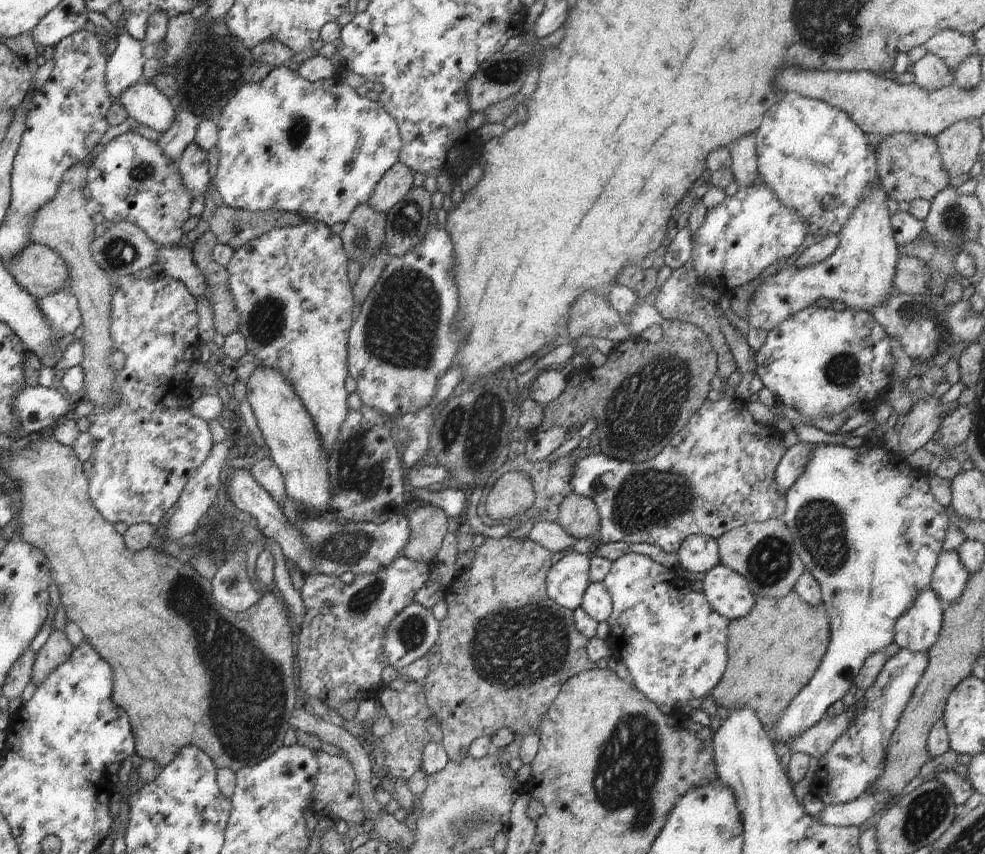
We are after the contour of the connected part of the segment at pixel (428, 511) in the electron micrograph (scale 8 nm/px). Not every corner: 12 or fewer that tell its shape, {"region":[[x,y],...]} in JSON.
{"region":[[423,503],[405,517],[400,556],[429,563],[448,533],[446,512]]}

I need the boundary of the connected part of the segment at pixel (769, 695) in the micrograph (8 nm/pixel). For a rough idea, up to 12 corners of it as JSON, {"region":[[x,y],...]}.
{"region":[[756,597],[728,626],[717,706],[774,733],[831,638],[824,606]]}

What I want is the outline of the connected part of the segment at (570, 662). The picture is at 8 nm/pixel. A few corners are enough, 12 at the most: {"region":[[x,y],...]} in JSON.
{"region":[[485,538],[446,593],[426,704],[460,764],[593,666],[552,553]]}

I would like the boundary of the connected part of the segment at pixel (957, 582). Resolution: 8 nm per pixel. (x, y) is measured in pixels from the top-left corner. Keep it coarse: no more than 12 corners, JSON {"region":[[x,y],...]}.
{"region":[[958,553],[939,554],[929,586],[944,606],[960,598],[969,574]]}

